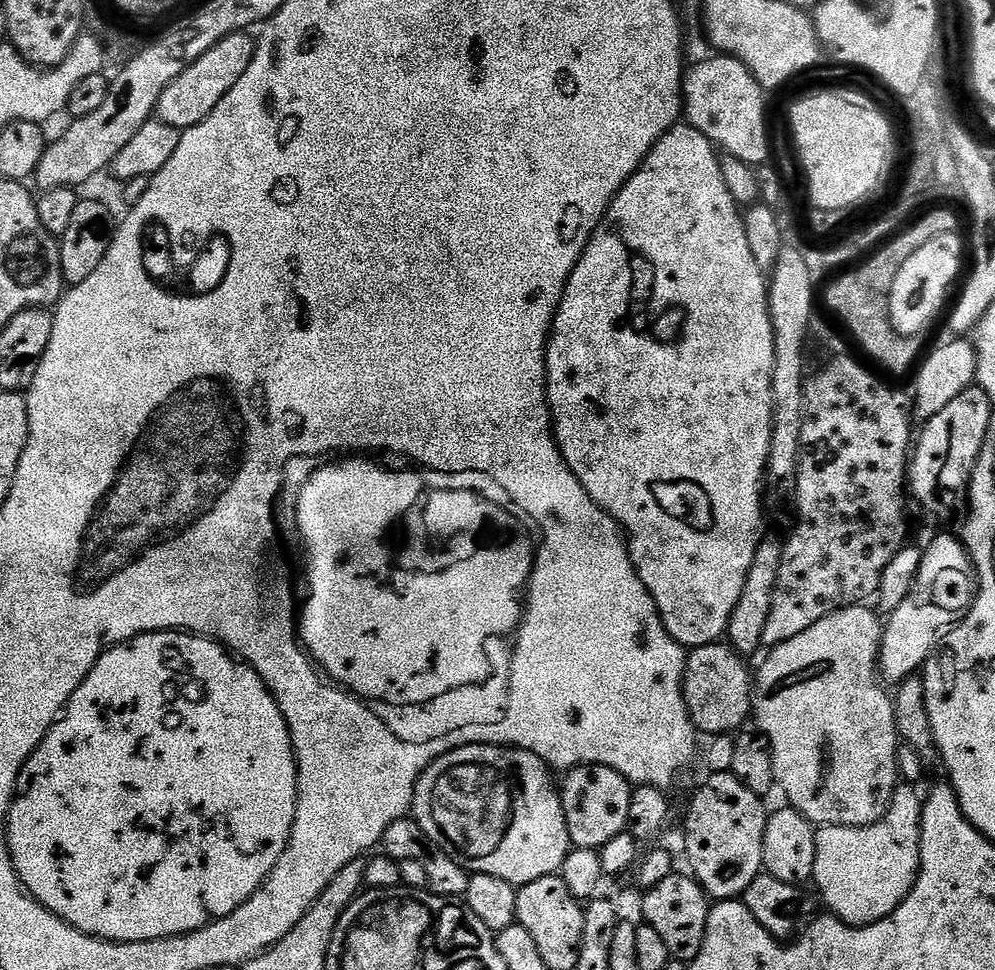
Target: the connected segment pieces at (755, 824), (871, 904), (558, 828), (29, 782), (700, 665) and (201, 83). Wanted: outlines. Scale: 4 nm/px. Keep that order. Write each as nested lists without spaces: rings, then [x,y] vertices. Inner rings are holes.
[[[714,772],[707,777],[709,780],[697,790],[692,796],[692,801],[688,804],[688,817],[684,820],[684,852],[688,855],[688,864],[691,875],[698,883],[704,887],[705,892],[713,901],[735,900],[743,897],[746,886],[750,886],[750,882],[754,882],[754,878],[758,878],[762,874],[764,866],[764,835],[766,834],[766,822],[768,821],[769,809],[764,809],[765,801],[759,796],[755,796],[746,786],[742,786],[742,782],[731,772]]]
[[[901,783],[886,814],[878,822],[861,828],[846,826],[824,826],[816,834],[816,857],[812,880],[824,899],[831,915],[839,918],[843,924],[853,924],[861,928],[867,924],[876,924],[882,918],[894,914],[898,906],[910,894],[920,873],[920,823],[924,802],[921,793],[915,792],[911,783]]]
[[[461,744],[454,751],[433,760],[431,766],[425,768],[419,782],[416,783],[416,794],[412,798],[414,819],[422,826],[422,830],[426,830],[430,842],[438,842],[442,851],[450,854],[450,858],[454,858],[454,862],[468,869],[469,873],[494,874],[494,878],[502,878],[517,886],[529,884],[543,876],[555,876],[572,848],[572,839],[566,830],[566,814],[562,810],[558,784],[557,781],[552,781],[551,775],[553,776],[553,773],[548,765],[542,762],[542,758],[521,748],[510,748],[500,744]]]
[[[175,630],[147,632],[141,636],[136,636],[133,640],[127,640],[124,644],[113,644],[100,653],[98,662],[92,667],[90,674],[86,674],[83,680],[71,689],[68,696],[68,706],[63,709],[56,725],[48,730],[48,733],[42,738],[42,742],[30,754],[28,761],[24,763],[20,770],[20,776],[16,780],[12,804],[8,807],[8,826],[6,829],[8,853],[12,859],[12,869],[16,871],[16,877],[20,880],[20,885],[24,887],[24,891],[33,896],[43,908],[50,910],[55,916],[66,921],[71,928],[76,928],[88,936],[98,936],[102,940],[110,940],[118,944],[161,940],[162,938],[181,936],[187,932],[205,928],[206,925],[212,924],[216,920],[226,918],[231,912],[238,910],[238,906],[245,904],[255,892],[260,891],[265,878],[274,870],[278,858],[282,858],[282,854],[290,842],[297,802],[296,751],[292,749],[292,739],[290,738],[290,730],[286,726],[286,718],[282,714],[278,702],[272,697],[271,690],[262,682],[262,678],[257,676],[249,664],[241,662],[224,645],[208,639],[207,636],[194,636]]]
[[[717,642],[691,649],[684,661],[684,701],[692,727],[709,737],[736,734],[749,723],[752,714],[754,676],[743,664],[740,653],[727,643]]]
[[[242,31],[222,38],[218,46],[210,46],[210,50],[206,50],[198,62],[182,70],[182,74],[178,74],[178,78],[174,78],[174,82],[162,90],[162,98],[158,98],[155,111],[158,119],[181,130],[198,126],[198,122],[206,119],[210,110],[214,110],[214,106],[218,106],[218,102],[230,94],[230,86],[234,86],[234,82],[246,74],[246,66],[250,66],[256,53],[256,40],[248,36],[251,35],[247,31]]]

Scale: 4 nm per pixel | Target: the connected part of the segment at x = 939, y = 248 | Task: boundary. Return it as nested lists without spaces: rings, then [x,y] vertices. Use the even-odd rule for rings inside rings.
[[[942,234],[934,242],[926,242],[918,254],[902,265],[898,278],[894,278],[894,290],[890,290],[890,322],[894,330],[903,336],[919,337],[936,320],[936,315],[944,308],[944,299],[948,296],[948,287],[956,280],[960,272],[960,255],[966,248],[960,245],[957,234]]]

